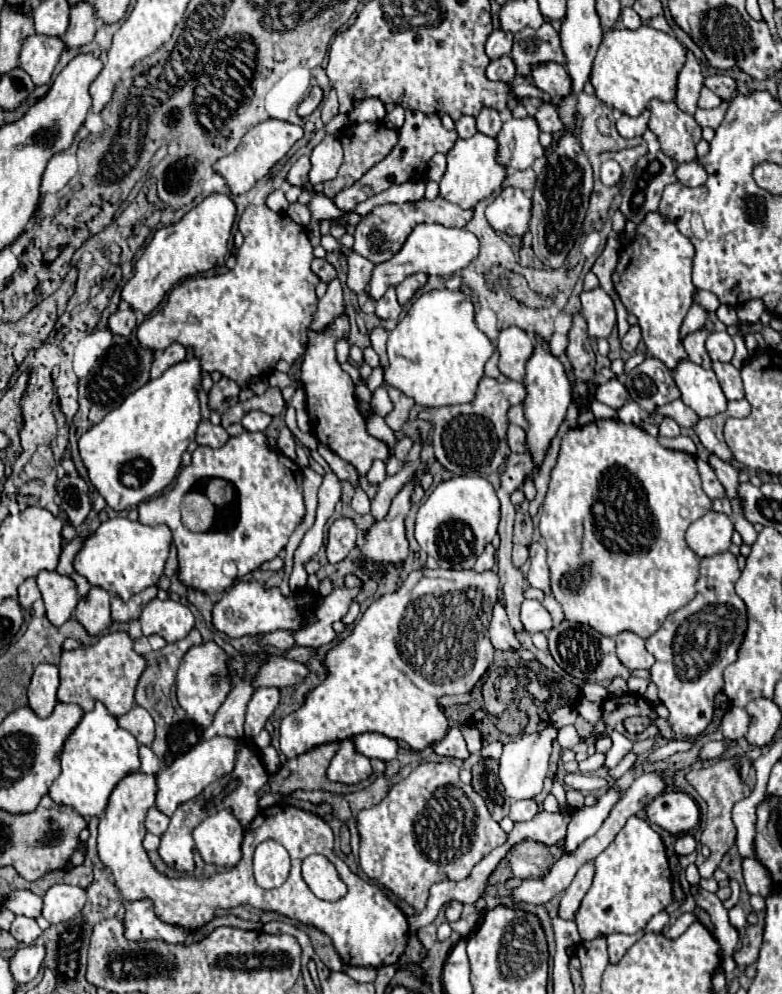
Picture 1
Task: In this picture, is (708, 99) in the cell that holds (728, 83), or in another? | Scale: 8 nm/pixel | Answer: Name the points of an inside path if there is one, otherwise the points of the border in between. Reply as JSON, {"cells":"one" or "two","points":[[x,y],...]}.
{"cells":"two","points":[[704,87],[709,88],[712,92],[714,92],[714,94],[720,96],[720,98],[723,101]]}

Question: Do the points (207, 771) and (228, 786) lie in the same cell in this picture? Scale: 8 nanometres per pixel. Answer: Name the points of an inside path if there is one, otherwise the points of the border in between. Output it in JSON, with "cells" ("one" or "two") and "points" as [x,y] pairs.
{"cells":"two","points":[[170,817],[174,815],[174,812],[184,802],[199,796],[211,783],[228,775],[234,769],[236,763],[235,749],[242,740]]}

